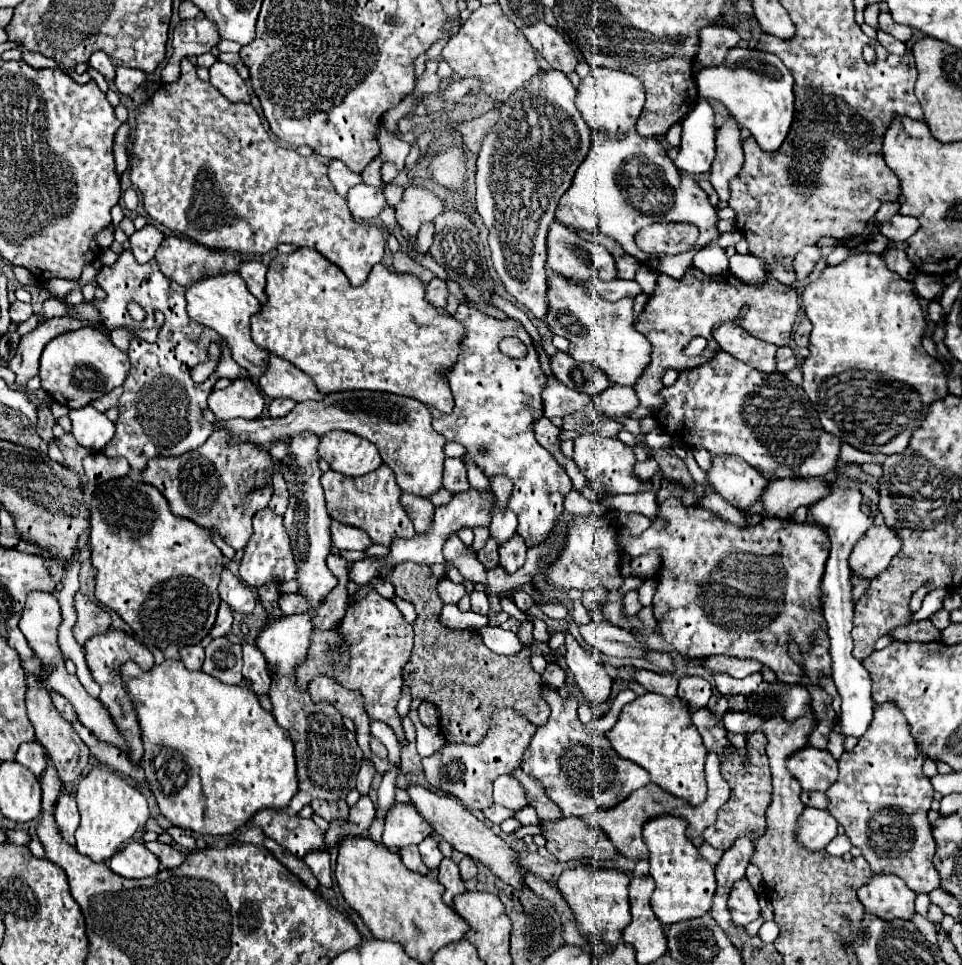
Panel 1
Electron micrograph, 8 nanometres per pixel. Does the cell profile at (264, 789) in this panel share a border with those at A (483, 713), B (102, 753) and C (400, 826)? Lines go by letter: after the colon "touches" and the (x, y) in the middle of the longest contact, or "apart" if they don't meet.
A: apart
B: touches (144, 775)
C: apart

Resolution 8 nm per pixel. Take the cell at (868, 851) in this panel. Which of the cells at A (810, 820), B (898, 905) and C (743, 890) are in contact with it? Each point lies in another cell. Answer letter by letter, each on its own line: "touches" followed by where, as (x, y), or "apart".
A: touches (833, 816)
B: touches (898, 876)
C: apart

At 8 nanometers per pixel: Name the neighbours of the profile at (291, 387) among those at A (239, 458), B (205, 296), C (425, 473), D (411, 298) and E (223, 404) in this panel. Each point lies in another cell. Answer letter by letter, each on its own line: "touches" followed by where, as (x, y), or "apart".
A: apart
B: touches (265, 367)
C: touches (310, 399)
D: touches (299, 370)
E: touches (259, 388)

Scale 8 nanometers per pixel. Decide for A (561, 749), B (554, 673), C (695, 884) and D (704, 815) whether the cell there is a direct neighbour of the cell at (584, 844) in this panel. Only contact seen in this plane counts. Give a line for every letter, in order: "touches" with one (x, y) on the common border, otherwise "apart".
A: touches (574, 815)
B: apart
C: apart
D: touches (603, 832)

